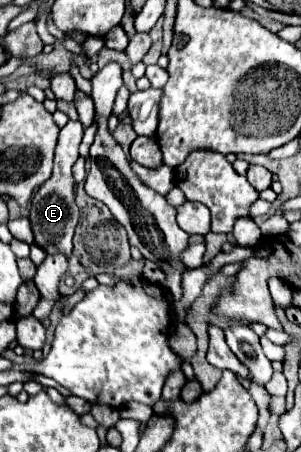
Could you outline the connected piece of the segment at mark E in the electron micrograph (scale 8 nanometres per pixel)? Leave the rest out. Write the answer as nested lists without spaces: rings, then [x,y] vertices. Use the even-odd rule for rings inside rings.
[[[68,121],[64,129],[60,129],[56,153],[54,153],[54,173],[52,177],[38,189],[38,193],[32,199],[32,209],[30,209],[30,223],[34,229],[36,243],[42,245],[48,253],[72,253],[72,235],[74,227],[78,223],[80,211],[74,203],[74,179],[72,179],[72,165],[78,159],[78,145],[82,137],[82,123],[80,121]]]

